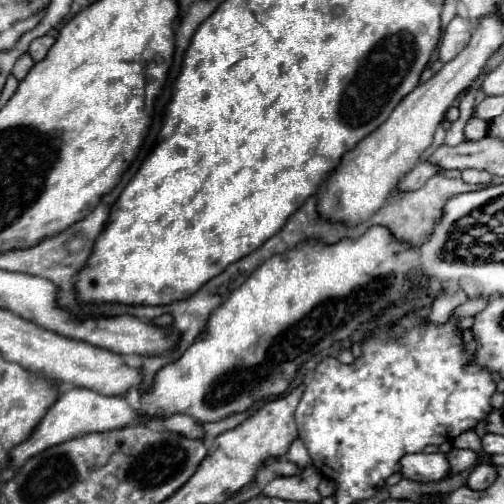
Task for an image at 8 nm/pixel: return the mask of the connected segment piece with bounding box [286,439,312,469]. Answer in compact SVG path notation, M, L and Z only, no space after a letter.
M296 439L296 441L290 445L286 457L288 457L290 461L294 461L294 463L296 463L298 467L302 467L302 469L312 463L312 461L310 461L310 455L308 455L308 451L306 451L306 447L304 447L304 443L302 443L300 439Z

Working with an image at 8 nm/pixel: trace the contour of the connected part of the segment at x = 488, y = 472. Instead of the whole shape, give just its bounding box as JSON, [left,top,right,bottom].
[468,463,496,491]

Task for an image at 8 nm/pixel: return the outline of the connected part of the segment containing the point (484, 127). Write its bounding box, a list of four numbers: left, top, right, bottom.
[464,115,488,141]

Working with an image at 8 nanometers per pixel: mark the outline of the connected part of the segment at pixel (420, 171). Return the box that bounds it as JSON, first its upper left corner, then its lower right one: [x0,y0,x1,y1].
[398,161,438,191]

